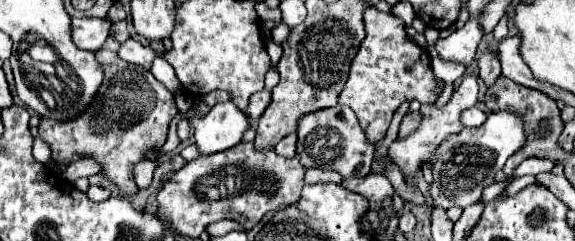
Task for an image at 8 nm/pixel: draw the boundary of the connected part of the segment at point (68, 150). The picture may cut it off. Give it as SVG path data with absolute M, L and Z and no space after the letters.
M99 49L95 59L105 77L89 107L81 115L63 123L43 117L39 123L39 135L51 145L53 159L59 165L69 165L77 159L93 159L103 165L101 173L119 189L119 193L131 197L139 191L133 179L133 167L143 161L149 151L163 147L169 123L177 115L177 105L173 93L161 85L151 71L125 63L117 53L107 49Z

